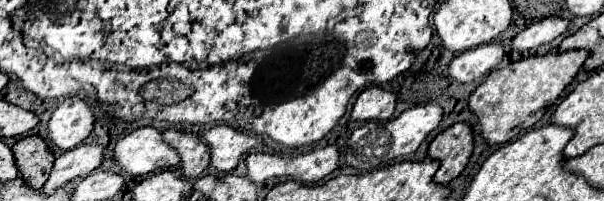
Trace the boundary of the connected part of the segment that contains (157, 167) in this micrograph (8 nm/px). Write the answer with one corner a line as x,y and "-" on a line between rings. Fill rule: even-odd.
153,126
135,128
113,148
113,160
131,176
159,174
179,164
177,152
165,144
161,132

